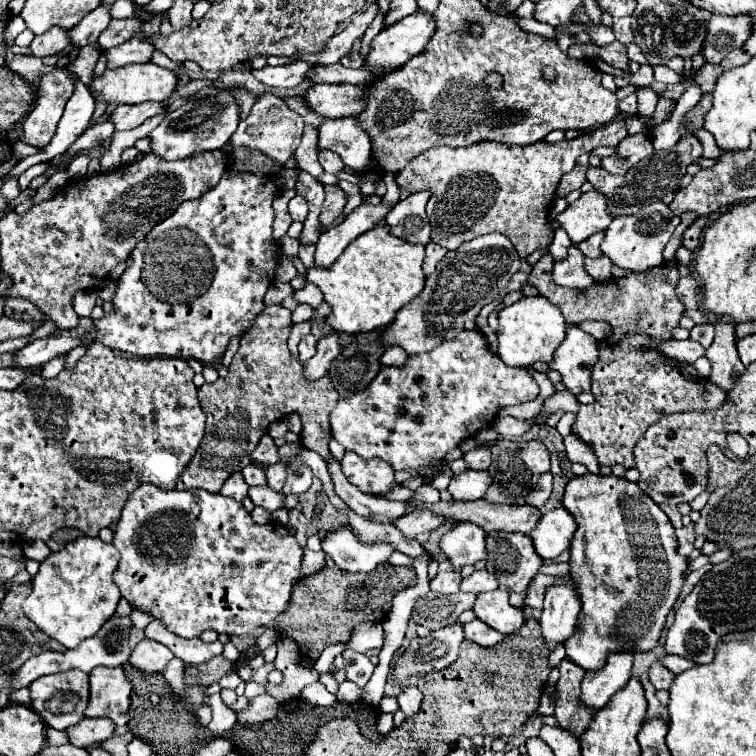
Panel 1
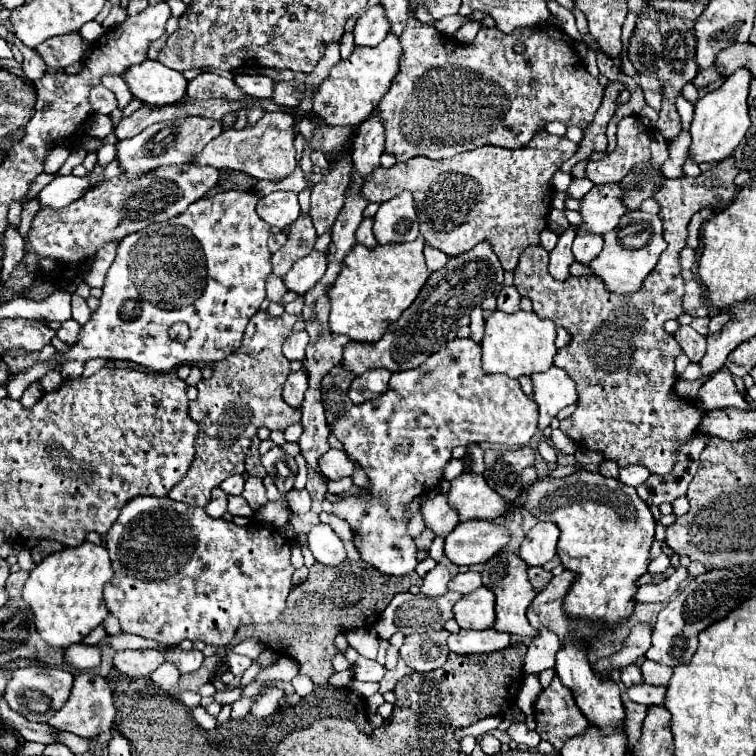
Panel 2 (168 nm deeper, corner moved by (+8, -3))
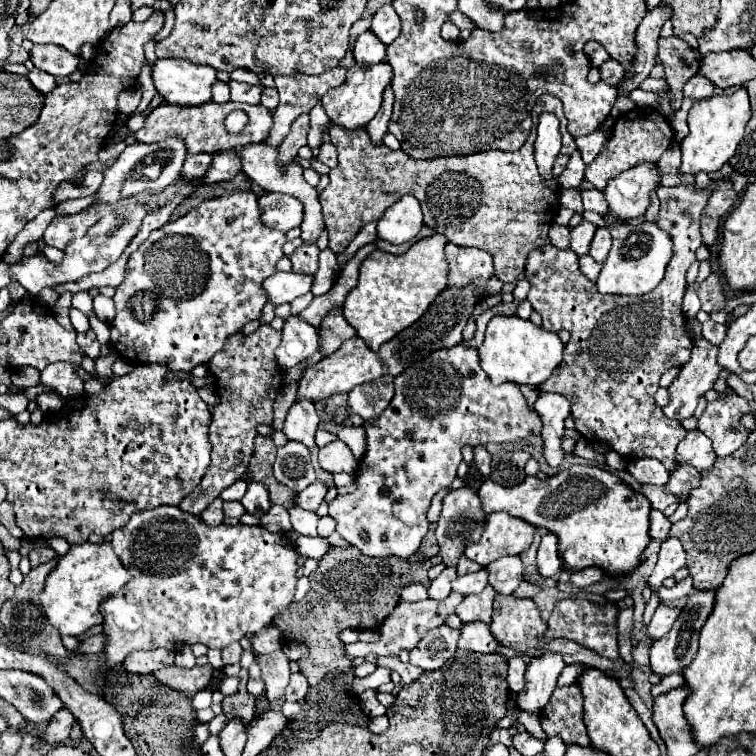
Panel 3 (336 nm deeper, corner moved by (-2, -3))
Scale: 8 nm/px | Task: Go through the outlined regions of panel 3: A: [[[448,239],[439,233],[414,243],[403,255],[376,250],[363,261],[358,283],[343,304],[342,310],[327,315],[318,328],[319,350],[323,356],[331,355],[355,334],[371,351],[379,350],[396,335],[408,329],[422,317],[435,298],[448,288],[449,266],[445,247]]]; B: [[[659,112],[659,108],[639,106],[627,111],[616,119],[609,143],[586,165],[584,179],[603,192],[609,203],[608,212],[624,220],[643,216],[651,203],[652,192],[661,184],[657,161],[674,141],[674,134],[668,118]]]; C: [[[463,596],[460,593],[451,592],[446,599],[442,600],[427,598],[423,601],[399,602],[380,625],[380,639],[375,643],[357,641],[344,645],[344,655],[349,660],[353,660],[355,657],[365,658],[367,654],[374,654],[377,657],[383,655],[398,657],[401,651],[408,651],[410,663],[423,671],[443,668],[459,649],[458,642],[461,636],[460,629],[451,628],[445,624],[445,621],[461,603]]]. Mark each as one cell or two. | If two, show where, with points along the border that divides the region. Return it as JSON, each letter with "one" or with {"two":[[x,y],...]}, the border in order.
{"A":{"two":[[342,310],[341,312],[346,321],[356,333]]},"B":{"two":[[656,162],[646,160],[627,168],[623,172],[617,173],[606,184],[603,191]]},"C":{"two":[[444,624],[431,628],[409,652]]}}

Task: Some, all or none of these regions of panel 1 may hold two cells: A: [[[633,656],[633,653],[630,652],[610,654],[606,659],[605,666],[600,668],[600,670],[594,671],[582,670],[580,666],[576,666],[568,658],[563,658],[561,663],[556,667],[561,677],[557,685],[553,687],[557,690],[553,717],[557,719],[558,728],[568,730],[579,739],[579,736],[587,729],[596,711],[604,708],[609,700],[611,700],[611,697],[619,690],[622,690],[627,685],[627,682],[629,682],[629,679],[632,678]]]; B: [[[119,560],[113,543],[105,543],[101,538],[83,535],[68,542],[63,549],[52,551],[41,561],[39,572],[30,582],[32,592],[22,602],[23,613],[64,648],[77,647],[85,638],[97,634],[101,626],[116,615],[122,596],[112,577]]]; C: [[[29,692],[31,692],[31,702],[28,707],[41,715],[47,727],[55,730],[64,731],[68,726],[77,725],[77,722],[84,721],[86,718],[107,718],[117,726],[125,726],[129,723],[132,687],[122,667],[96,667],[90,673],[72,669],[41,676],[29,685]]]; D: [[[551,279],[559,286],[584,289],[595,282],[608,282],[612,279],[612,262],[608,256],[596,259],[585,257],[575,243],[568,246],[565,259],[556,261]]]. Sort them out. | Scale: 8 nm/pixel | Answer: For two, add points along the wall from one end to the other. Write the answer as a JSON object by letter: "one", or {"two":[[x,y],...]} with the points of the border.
{"A":{"two":[[586,671],[580,683],[581,701],[595,711]]},"B":"one","C":{"two":[[89,673],[88,701],[83,713],[86,717]]},"D":{"two":[[586,257],[583,260],[584,270],[595,281]]}}

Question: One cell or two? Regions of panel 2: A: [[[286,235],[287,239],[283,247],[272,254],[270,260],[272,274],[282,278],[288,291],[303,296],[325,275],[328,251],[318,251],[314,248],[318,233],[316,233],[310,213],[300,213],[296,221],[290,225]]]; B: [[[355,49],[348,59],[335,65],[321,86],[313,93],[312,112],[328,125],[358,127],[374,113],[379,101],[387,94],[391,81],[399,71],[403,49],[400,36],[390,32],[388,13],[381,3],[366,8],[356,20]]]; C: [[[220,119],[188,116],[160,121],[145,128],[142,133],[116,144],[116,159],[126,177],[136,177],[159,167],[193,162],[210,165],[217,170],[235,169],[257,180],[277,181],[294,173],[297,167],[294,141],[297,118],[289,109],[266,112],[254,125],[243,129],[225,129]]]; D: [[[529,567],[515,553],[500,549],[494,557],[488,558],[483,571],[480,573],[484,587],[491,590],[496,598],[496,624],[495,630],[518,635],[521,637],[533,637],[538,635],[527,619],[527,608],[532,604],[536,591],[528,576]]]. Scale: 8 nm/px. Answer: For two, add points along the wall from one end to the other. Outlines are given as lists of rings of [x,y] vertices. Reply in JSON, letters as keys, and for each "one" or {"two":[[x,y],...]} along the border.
{"A":{"two":[[314,248],[299,258],[281,277]]},"B":{"two":[[389,31],[374,46],[355,46]]},"C":{"two":[[223,131],[213,138],[193,161]]},"D":"one"}

